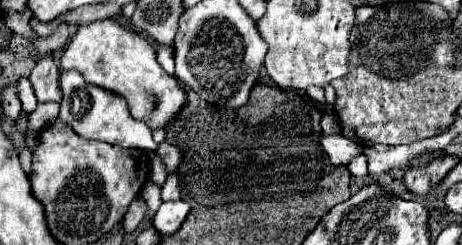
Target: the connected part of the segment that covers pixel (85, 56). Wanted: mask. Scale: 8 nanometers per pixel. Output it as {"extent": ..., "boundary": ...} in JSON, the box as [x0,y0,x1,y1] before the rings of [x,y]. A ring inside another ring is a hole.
{"extent":[60,18,186,128],"boundary":[[[110,18],[78,28],[60,58],[60,72],[66,70],[78,70],[86,82],[120,94],[128,102],[132,118],[142,120],[150,128],[164,126],[186,100],[176,78],[168,76],[156,62],[156,50],[152,44],[144,36],[120,28]]]}

